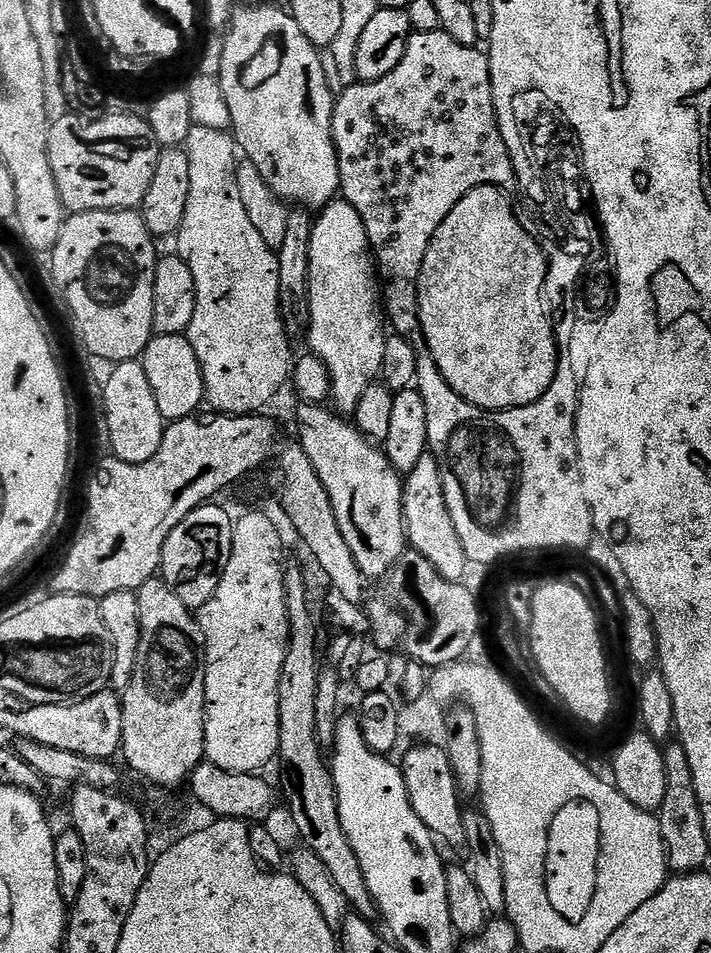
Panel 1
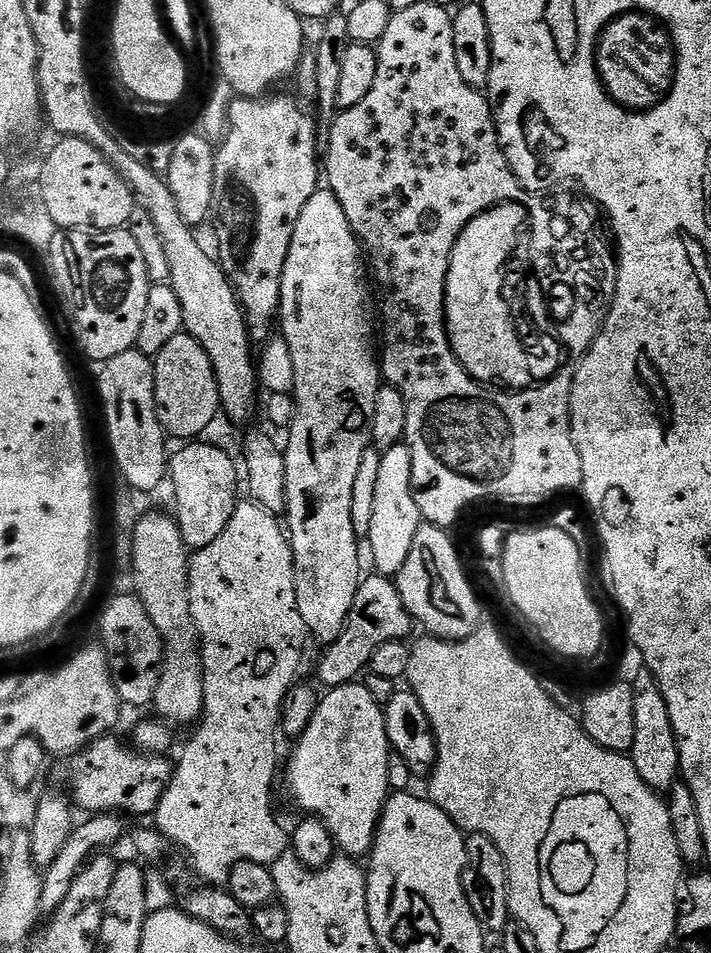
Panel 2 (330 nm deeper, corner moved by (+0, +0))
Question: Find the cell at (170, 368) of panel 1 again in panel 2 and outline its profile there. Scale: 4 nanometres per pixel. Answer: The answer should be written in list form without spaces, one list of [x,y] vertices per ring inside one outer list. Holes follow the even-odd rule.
[[[181,334],[166,342],[154,358],[156,369],[156,413],[160,425],[169,437],[177,436],[180,442],[192,442],[212,424],[216,412],[221,411],[218,382],[210,366],[206,350],[193,336]]]

